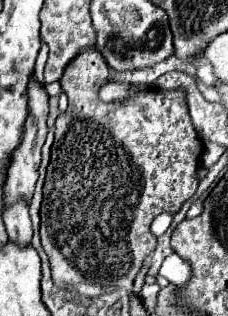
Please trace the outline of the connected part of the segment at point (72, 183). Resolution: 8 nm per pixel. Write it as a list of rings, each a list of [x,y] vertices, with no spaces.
[[[90,48],[90,50],[82,52],[80,56],[76,56],[66,66],[66,70],[62,74],[62,80],[60,80],[60,86],[68,94],[68,110],[62,112],[56,120],[56,140],[54,140],[54,146],[52,146],[52,160],[50,160],[50,166],[48,166],[48,176],[46,176],[46,184],[44,184],[44,202],[42,202],[42,210],[40,210],[40,218],[42,218],[40,238],[42,238],[42,248],[46,250],[48,260],[50,260],[52,282],[58,288],[78,292],[82,296],[100,296],[104,292],[114,292],[118,288],[124,288],[124,290],[132,292],[134,278],[140,272],[144,258],[150,256],[156,248],[156,238],[150,232],[152,220],[162,212],[170,212],[170,214],[178,212],[182,208],[182,204],[196,192],[196,188],[198,188],[196,172],[200,168],[198,164],[200,164],[200,156],[202,156],[202,150],[204,150],[202,140],[200,140],[198,132],[192,126],[192,120],[190,120],[190,114],[188,114],[188,104],[186,104],[186,94],[182,90],[150,88],[150,90],[138,92],[136,96],[132,96],[124,104],[102,104],[102,100],[98,98],[98,92],[108,80],[110,80],[108,64],[96,48]]]

